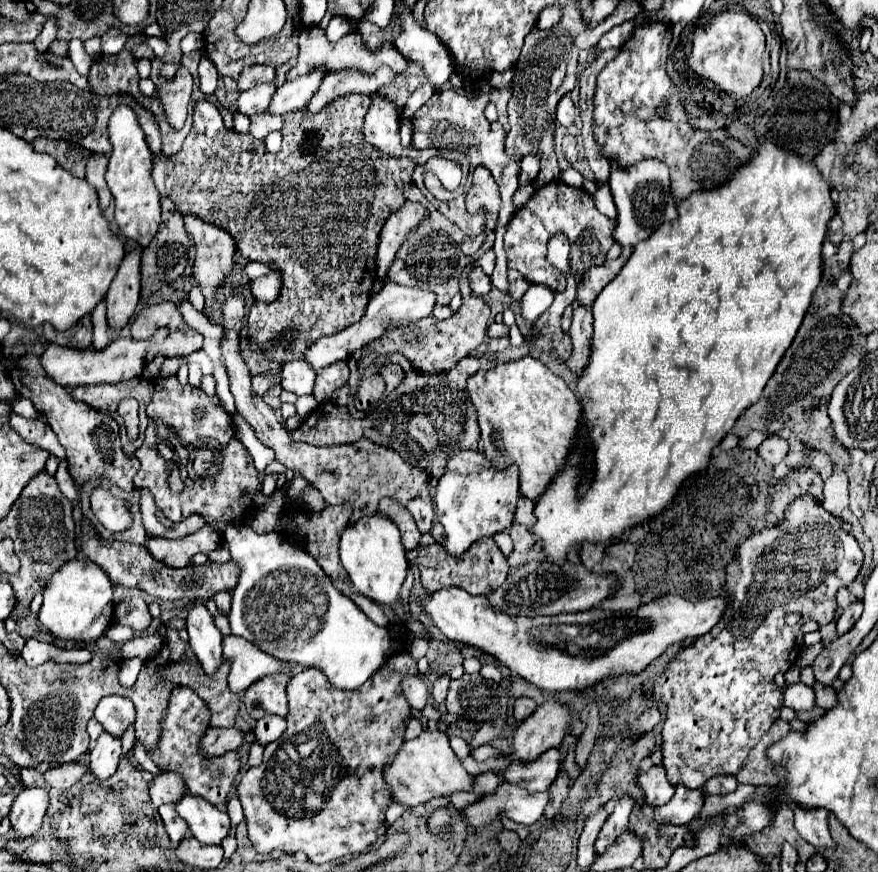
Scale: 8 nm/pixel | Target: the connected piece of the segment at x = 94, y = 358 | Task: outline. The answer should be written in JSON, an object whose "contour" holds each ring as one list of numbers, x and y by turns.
{"contour":[[157,329,157,333,151,339,137,341,137,339,127,339,119,337,111,341,105,349,63,349,61,345,47,345,41,365,45,367,47,375,55,379,61,385,99,385,99,383,123,383,133,377,141,377,143,367,145,367,145,351,151,345,159,345,167,339,167,329]]}

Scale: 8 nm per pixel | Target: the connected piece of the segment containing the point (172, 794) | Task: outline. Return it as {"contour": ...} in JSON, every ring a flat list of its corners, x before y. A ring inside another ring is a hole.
{"contour":[[161,773,157,775,151,783,149,783,149,793,151,793,151,801,155,803,155,807,163,805,163,803,175,803,185,791,185,783,177,773]]}

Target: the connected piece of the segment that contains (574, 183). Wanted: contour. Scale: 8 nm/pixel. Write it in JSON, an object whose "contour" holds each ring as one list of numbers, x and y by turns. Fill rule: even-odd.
{"contour":[[567,169,567,171,561,173,561,181,565,181,565,183,571,185,571,187,581,187,583,177,581,177,581,173,575,171,575,169]]}

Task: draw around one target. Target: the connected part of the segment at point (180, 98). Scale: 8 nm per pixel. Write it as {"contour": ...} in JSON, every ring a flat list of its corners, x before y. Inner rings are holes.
{"contour":[[179,67,173,79,165,79,163,75,159,75,159,71,153,69,151,79,159,87,159,99,165,107,167,121,171,123,171,127,181,129,187,117,187,103,189,103,191,87,193,87,191,75,185,73,185,67]]}

